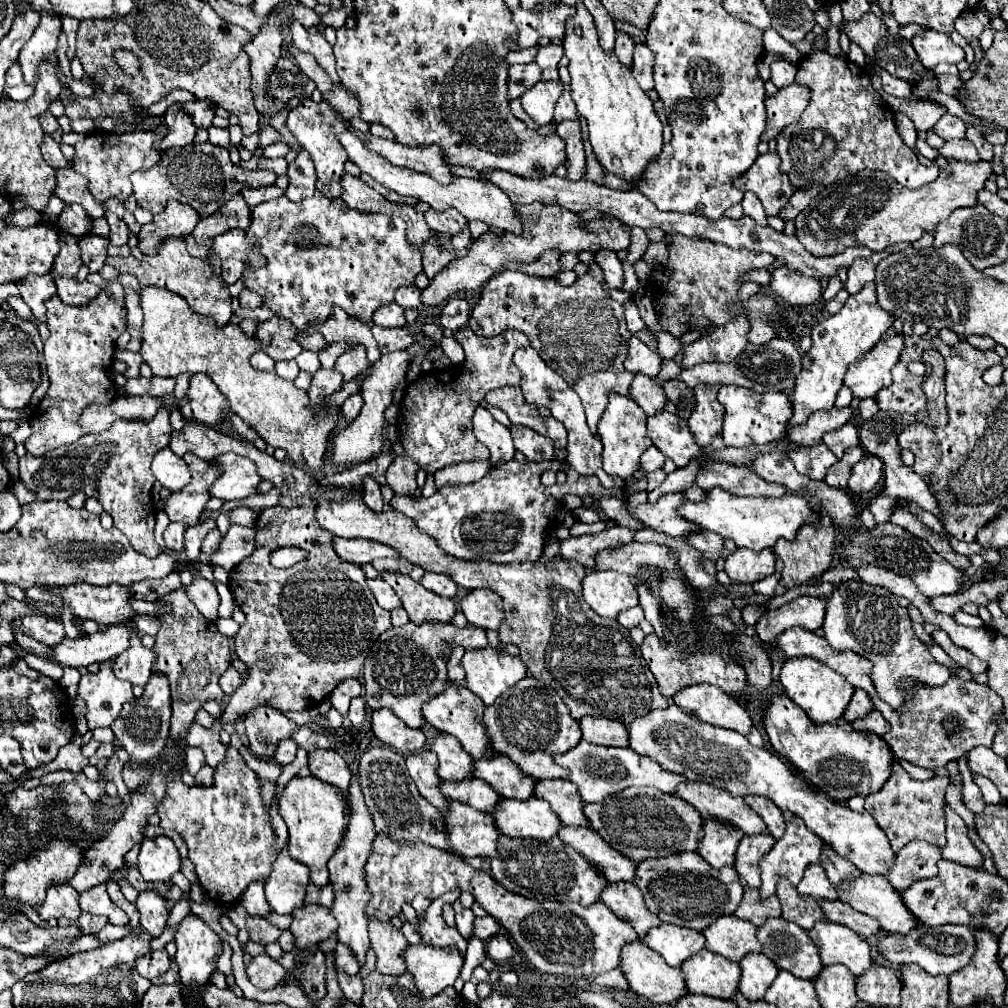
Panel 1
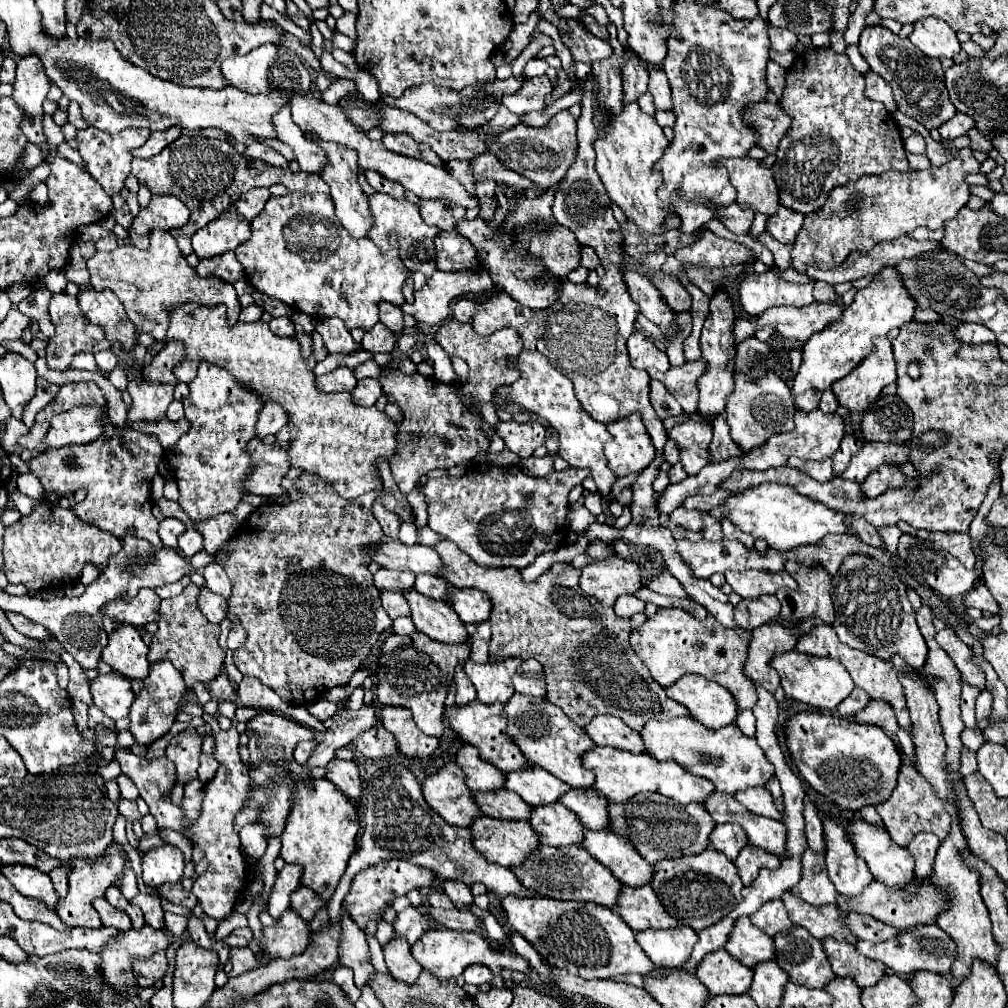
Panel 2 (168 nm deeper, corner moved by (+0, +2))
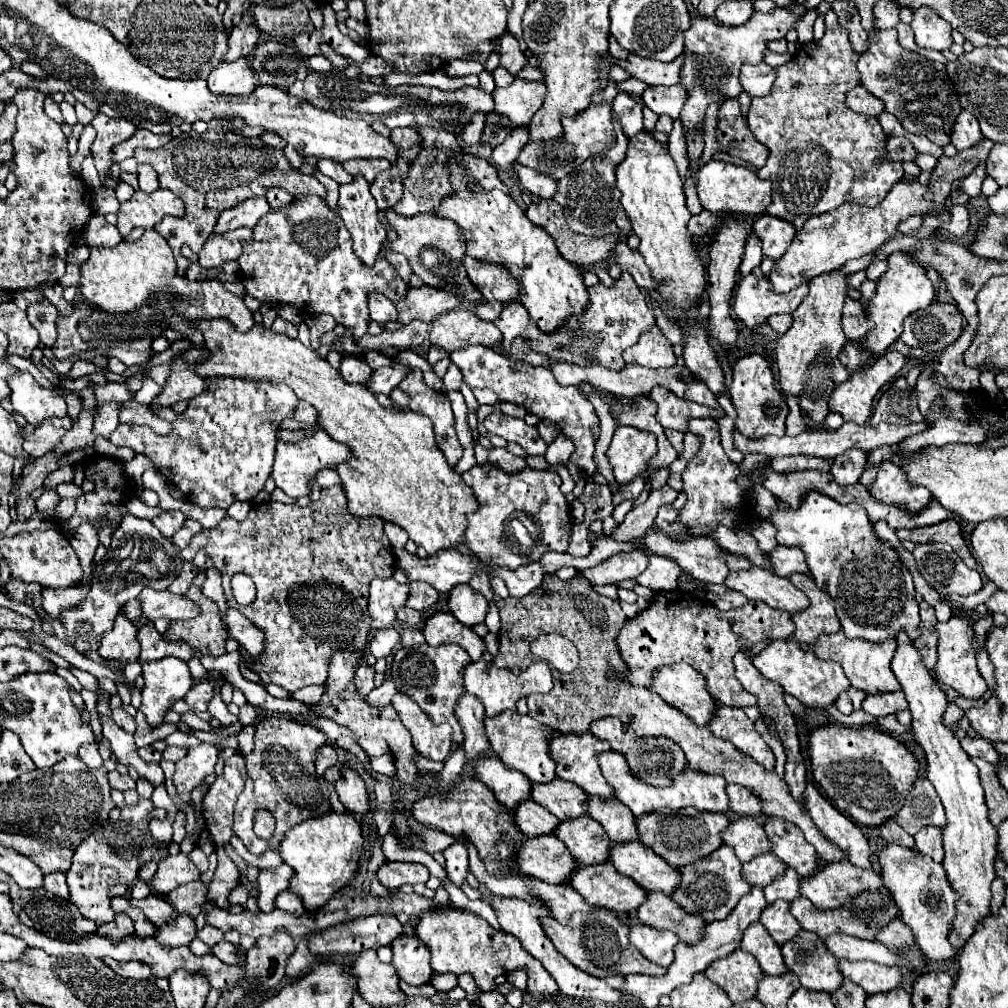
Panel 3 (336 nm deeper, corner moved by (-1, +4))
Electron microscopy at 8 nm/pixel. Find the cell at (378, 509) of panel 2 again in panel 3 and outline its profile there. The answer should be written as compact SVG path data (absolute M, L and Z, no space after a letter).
M385 521L385 535L389 537L393 549L405 547L405 543L407 543L407 539L409 539L407 533L405 533L405 529L401 529L401 527L397 527L397 525L389 523L389 521Z

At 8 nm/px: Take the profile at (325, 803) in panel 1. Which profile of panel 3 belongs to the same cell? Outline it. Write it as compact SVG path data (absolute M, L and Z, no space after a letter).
M327 811L315 819L307 819L285 833L279 853L287 865L295 869L295 879L291 879L289 889L303 899L309 911L325 905L333 893L337 893L357 871L357 863L363 851L361 823L349 811Z

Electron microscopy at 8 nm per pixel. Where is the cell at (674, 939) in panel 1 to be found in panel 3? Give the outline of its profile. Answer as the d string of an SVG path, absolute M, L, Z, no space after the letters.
M633 925L629 933L631 943L653 963L661 967L669 967L673 961L673 947L679 937L671 931L659 931L647 925Z

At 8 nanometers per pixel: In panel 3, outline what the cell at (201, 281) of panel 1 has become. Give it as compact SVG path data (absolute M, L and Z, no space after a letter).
M147 229L137 241L121 241L117 247L91 247L91 257L81 265L81 293L83 297L101 307L107 313L131 313L147 305L151 297L157 301L157 309L165 315L169 327L171 317L177 313L185 319L229 319L237 331L247 331L255 321L243 299L229 293L221 281L203 279L189 281L177 275L175 257L169 243L155 231Z

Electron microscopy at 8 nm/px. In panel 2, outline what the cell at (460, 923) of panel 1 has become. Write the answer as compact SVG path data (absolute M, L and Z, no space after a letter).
M444 881L444 891L460 911L464 911L474 901L474 897L470 893L470 887L460 883L460 881Z

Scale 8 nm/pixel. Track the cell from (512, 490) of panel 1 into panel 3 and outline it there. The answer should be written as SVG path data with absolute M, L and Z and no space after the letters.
M491 463L475 465L462 474L465 483L473 489L473 495L479 503L479 509L469 513L469 525L465 531L465 545L479 557L481 563L489 567L509 567L511 571L537 561L545 551L567 551L571 535L569 509L565 507L565 495L559 485L561 479L555 471L535 471L525 467L519 473L505 473Z

